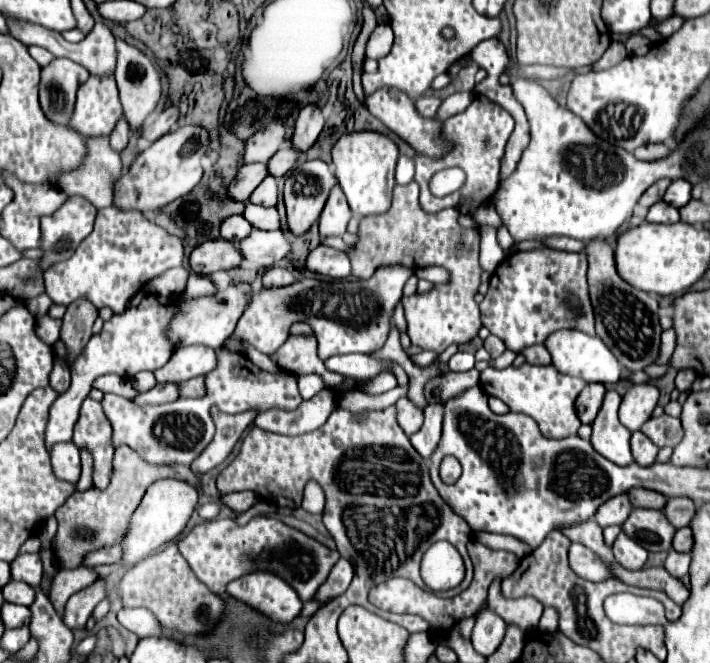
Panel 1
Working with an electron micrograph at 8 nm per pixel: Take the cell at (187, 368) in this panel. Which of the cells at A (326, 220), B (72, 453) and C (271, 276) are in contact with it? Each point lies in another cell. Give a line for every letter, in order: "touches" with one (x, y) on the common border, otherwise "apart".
A: apart
B: apart
C: apart

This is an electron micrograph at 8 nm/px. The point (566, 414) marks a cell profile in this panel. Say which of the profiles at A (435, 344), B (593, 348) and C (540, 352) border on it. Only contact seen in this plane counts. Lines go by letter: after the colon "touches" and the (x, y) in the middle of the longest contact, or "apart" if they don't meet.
A: apart
B: touches (568, 374)
C: touches (537, 364)

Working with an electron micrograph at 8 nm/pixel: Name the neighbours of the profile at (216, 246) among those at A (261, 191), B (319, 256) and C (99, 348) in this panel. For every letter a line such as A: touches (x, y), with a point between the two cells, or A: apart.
A: apart
B: apart
C: touches (199, 274)

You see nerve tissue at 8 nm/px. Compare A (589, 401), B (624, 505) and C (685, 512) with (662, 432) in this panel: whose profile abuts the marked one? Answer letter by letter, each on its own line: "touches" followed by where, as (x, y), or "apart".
A: apart
B: apart
C: apart

